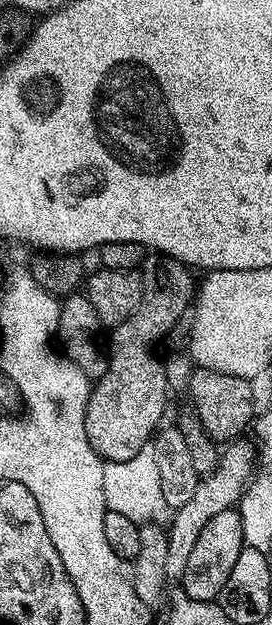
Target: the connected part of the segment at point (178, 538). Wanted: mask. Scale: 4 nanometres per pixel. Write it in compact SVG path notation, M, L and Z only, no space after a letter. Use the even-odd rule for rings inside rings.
M233 440L220 451L217 470L213 474L202 477L195 488L195 496L183 504L183 508L172 511L171 521L167 526L167 576L169 584L180 583L183 572L187 568L187 559L191 556L191 551L195 549L195 544L199 540L199 532L203 532L203 527L211 521L214 516L219 516L219 512L232 510L238 504L241 493L245 490L245 485L250 485L254 477L253 462L255 466L255 446L245 443L245 440Z

